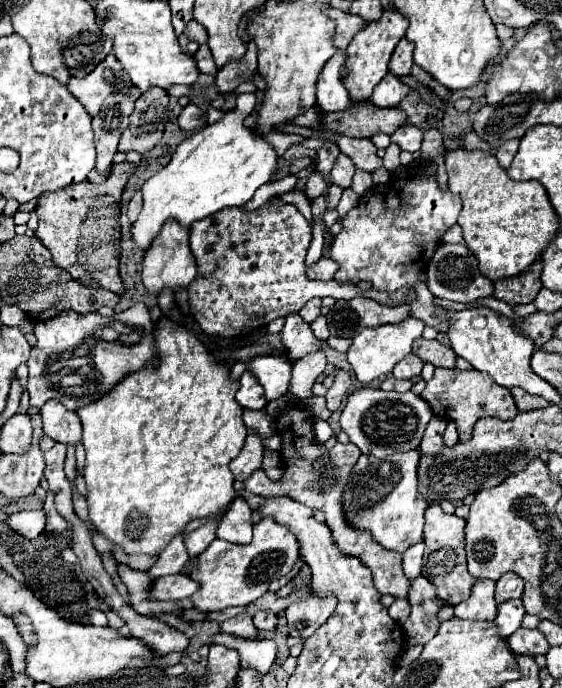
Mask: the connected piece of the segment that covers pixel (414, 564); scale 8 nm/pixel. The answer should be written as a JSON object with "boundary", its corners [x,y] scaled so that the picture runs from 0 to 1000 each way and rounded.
{"boundary":[[[744,786],[737,792],[730,792],[719,804],[715,804],[715,815],[719,815],[719,833],[726,842],[747,836],[747,818],[751,818],[751,804],[754,804],[754,789]]]}

